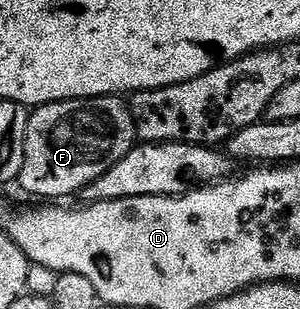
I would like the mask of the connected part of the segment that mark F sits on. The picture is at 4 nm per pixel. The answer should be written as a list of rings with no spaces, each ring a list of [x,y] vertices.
[[[120,97],[111,98],[76,98],[70,102],[52,102],[46,106],[38,106],[30,113],[29,123],[27,124],[27,136],[25,137],[25,151],[23,152],[23,168],[19,179],[19,186],[22,186],[29,194],[34,194],[37,200],[65,200],[68,194],[76,195],[78,192],[91,185],[96,178],[103,176],[112,162],[123,160],[127,152],[131,152],[135,143],[138,141],[137,129],[133,124],[133,116],[129,112],[128,105]]]

